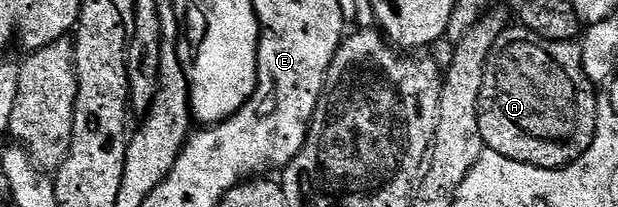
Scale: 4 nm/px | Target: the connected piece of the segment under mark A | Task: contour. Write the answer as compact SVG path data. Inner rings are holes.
M524 27L506 28L501 33L499 39L491 47L491 51L485 57L485 70L483 71L483 81L481 94L479 95L477 115L479 117L479 131L485 140L485 148L488 152L498 153L507 159L515 159L519 163L534 165L540 169L561 169L564 165L570 165L573 161L580 159L591 147L593 137L597 134L597 97L593 94L594 82L590 81L585 69L581 65L581 46L571 41L548 41L539 35L535 35L530 29Z

